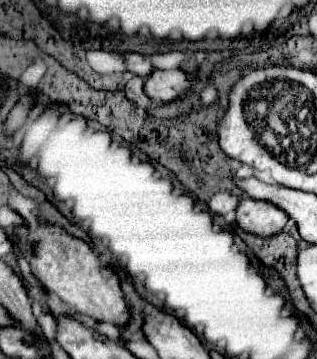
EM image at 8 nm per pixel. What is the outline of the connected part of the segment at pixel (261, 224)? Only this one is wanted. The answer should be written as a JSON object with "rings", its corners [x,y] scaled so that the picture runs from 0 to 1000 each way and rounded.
{"rings":[[[767,552],[754,579],[748,579],[748,624],[792,652],[811,657],[861,657],[880,652],[912,602],[880,579],[861,574],[855,563],[836,557],[798,557],[798,552]]]}

